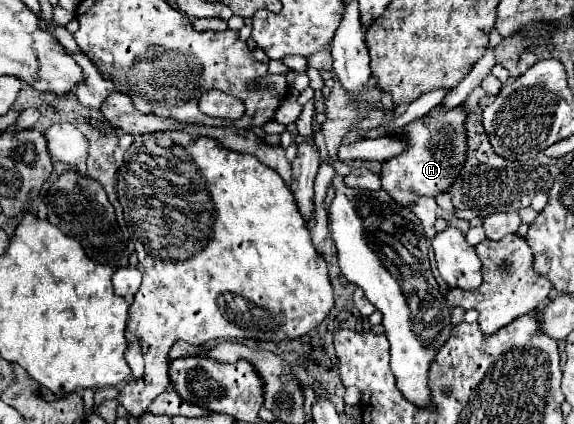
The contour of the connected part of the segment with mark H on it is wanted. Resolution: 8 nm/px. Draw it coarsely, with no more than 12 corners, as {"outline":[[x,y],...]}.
{"outline":[[460,108],[396,130],[408,150],[382,164],[398,204],[448,190],[462,168]]}

